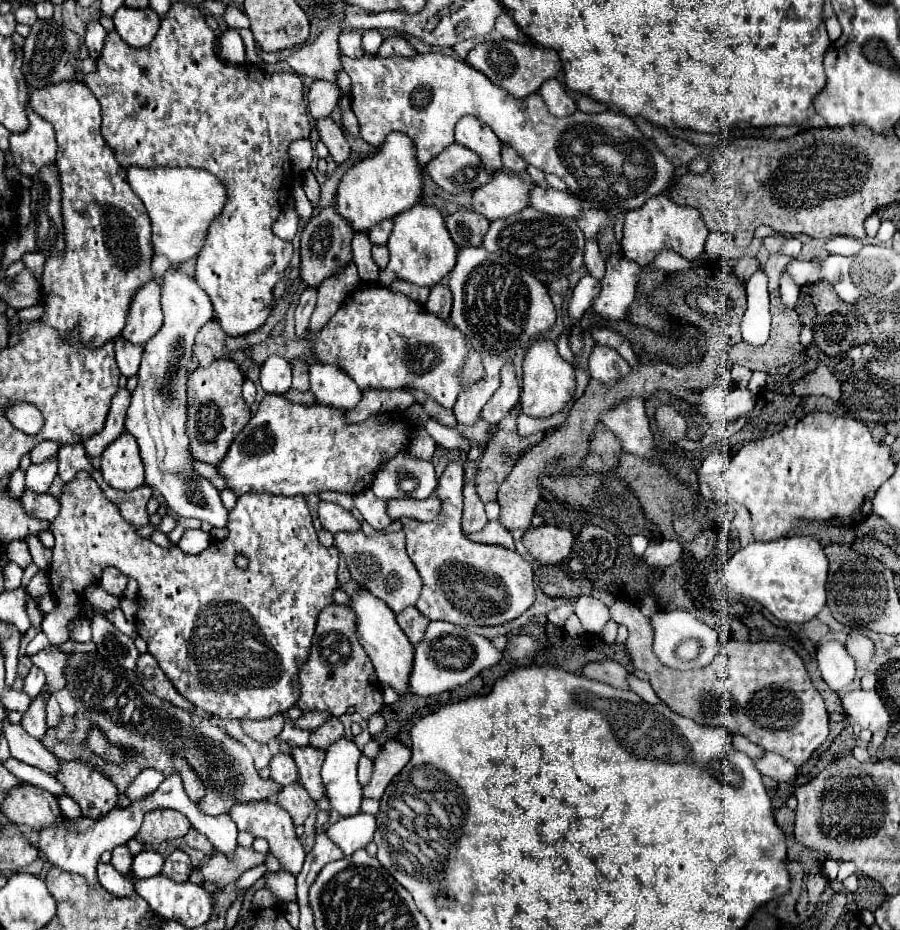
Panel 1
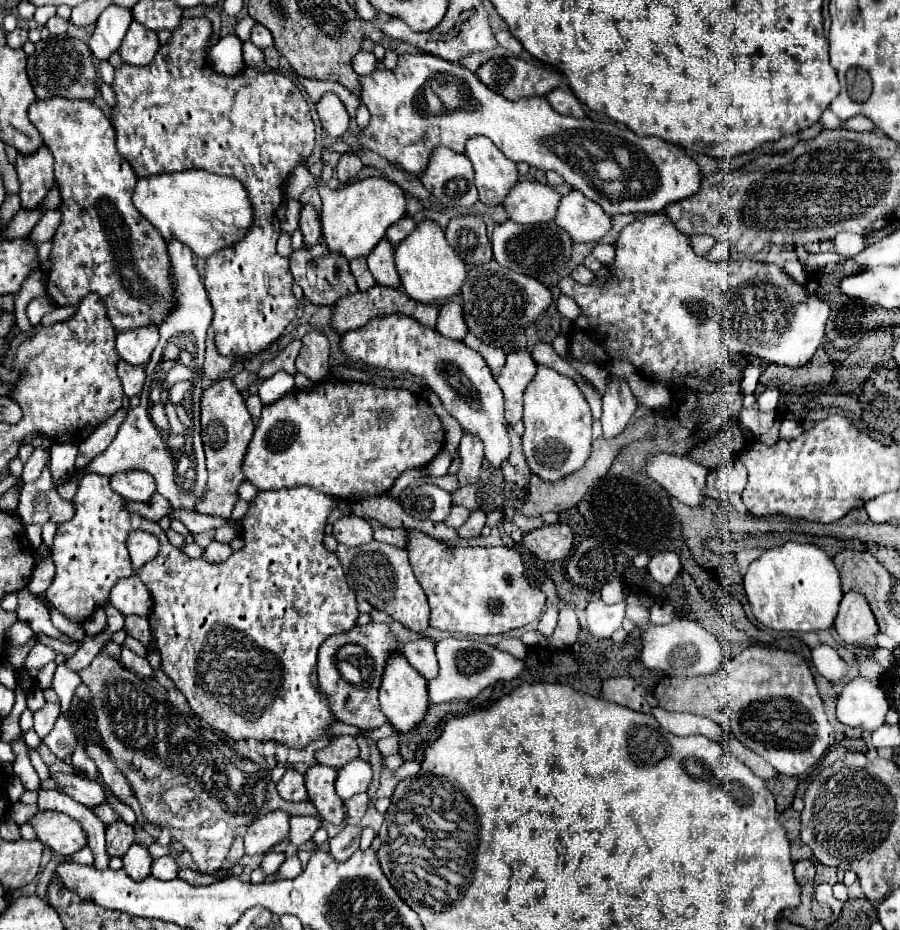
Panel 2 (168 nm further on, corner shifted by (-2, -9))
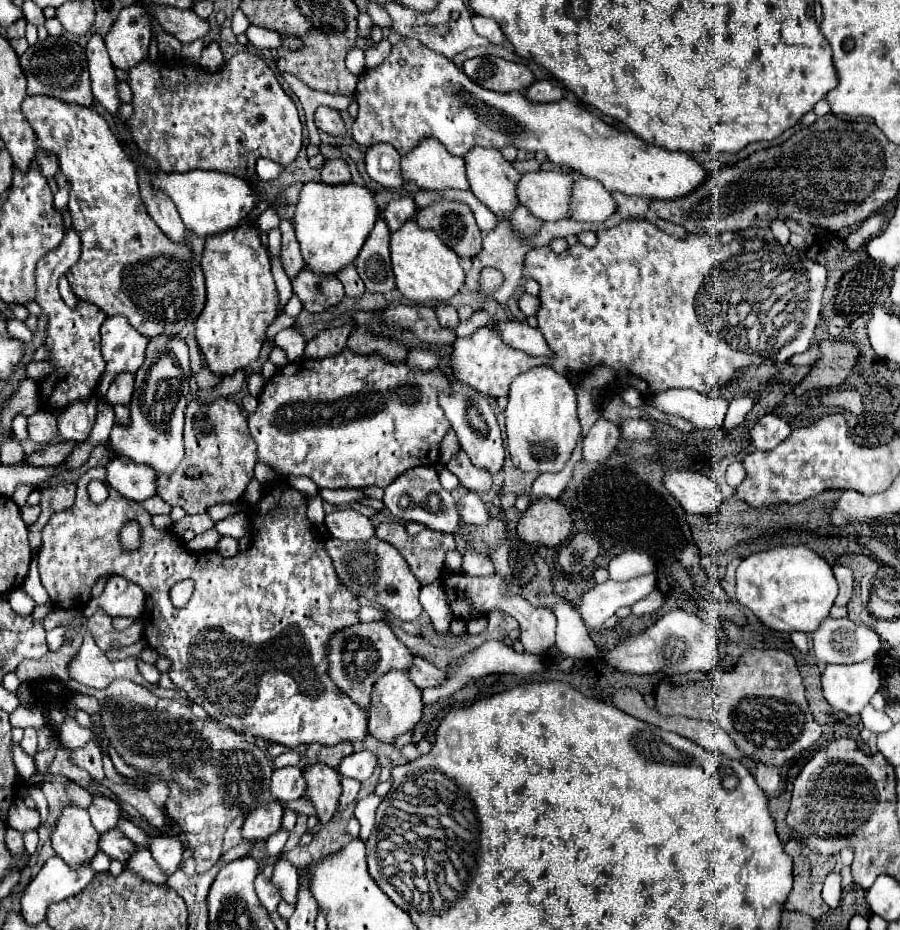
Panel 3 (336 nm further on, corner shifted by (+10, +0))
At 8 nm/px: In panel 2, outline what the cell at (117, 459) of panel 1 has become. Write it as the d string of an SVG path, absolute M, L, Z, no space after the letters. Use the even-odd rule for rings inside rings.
M120 471L110 481L112 489L126 501L146 501L154 493L154 479L146 471Z

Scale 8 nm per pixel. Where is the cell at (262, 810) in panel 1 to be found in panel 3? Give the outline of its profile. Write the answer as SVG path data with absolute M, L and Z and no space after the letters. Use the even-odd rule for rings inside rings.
M272 800L262 806L258 806L244 822L242 836L248 840L266 840L282 826L282 814L284 808L280 802Z

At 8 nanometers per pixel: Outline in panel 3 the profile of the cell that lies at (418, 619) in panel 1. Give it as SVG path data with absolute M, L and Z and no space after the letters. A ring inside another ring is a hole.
M414 658L414 666L410 668L408 676L418 686L418 690L424 690L426 686L440 686L440 682L446 682L446 672L422 658Z

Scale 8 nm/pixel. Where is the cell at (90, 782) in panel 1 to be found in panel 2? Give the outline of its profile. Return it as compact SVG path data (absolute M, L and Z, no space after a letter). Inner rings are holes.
M118 819L106 825L106 849L110 857L122 857L134 843L134 827Z

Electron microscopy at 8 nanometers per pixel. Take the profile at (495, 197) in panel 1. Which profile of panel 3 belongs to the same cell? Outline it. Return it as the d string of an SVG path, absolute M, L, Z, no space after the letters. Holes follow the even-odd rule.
M538 170L522 174L518 200L540 220L562 220L570 214L574 174L566 170Z

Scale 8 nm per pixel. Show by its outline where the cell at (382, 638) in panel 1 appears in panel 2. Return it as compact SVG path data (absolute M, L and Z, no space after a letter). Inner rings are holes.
M394 651L388 659L386 659L386 671L382 675L382 683L380 683L380 709L382 713L388 717L388 721L394 725L396 731L410 731L412 727L416 727L428 709L428 693L426 693L426 679L422 679L422 675L418 675L418 671L414 671L414 667L410 667L408 659L404 659L404 655L400 651Z

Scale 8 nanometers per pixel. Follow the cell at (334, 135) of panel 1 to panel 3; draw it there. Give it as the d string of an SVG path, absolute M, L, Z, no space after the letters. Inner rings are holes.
M326 160L322 166L322 182L330 186L340 186L350 182L350 170L344 160Z

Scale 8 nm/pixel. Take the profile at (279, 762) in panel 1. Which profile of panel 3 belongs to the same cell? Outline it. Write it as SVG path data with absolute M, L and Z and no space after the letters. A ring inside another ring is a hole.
M286 766L274 770L272 776L272 796L280 802L298 800L306 792L306 780L298 766Z

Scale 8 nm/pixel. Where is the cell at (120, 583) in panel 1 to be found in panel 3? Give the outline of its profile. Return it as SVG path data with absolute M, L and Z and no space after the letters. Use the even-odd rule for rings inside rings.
M110 576L104 592L98 598L92 598L84 610L86 616L96 610L104 610L108 616L132 616L138 618L144 610L144 592L138 584L126 580L124 576Z

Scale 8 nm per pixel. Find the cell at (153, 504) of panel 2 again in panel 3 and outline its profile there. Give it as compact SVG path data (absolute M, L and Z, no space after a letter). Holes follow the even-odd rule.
M152 496L152 498L144 500L142 506L144 506L150 514L170 514L170 510L172 510L172 506L166 504L160 496Z

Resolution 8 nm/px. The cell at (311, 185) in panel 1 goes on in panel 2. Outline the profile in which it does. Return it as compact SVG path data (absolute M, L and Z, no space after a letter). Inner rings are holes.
M304 205L300 213L300 229L304 233L304 243L314 245L322 235L322 225L318 219L318 209L314 205Z

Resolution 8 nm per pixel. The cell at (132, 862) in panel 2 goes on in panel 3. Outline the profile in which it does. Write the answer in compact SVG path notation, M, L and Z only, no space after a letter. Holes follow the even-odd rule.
M136 848L136 852L132 854L132 858L126 862L126 868L136 872L138 876L142 876L148 882L154 884L166 884L166 874L162 874L162 868L158 866L158 862L154 862L152 854L146 848Z

